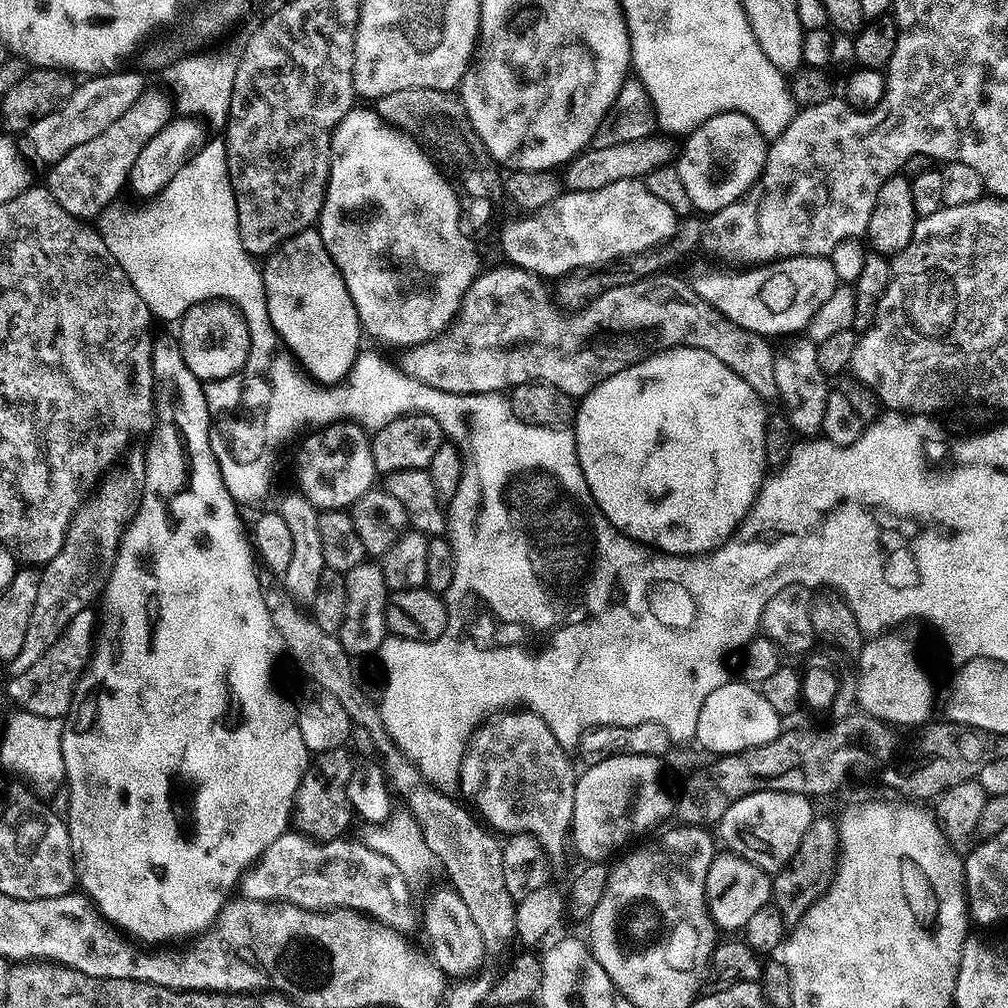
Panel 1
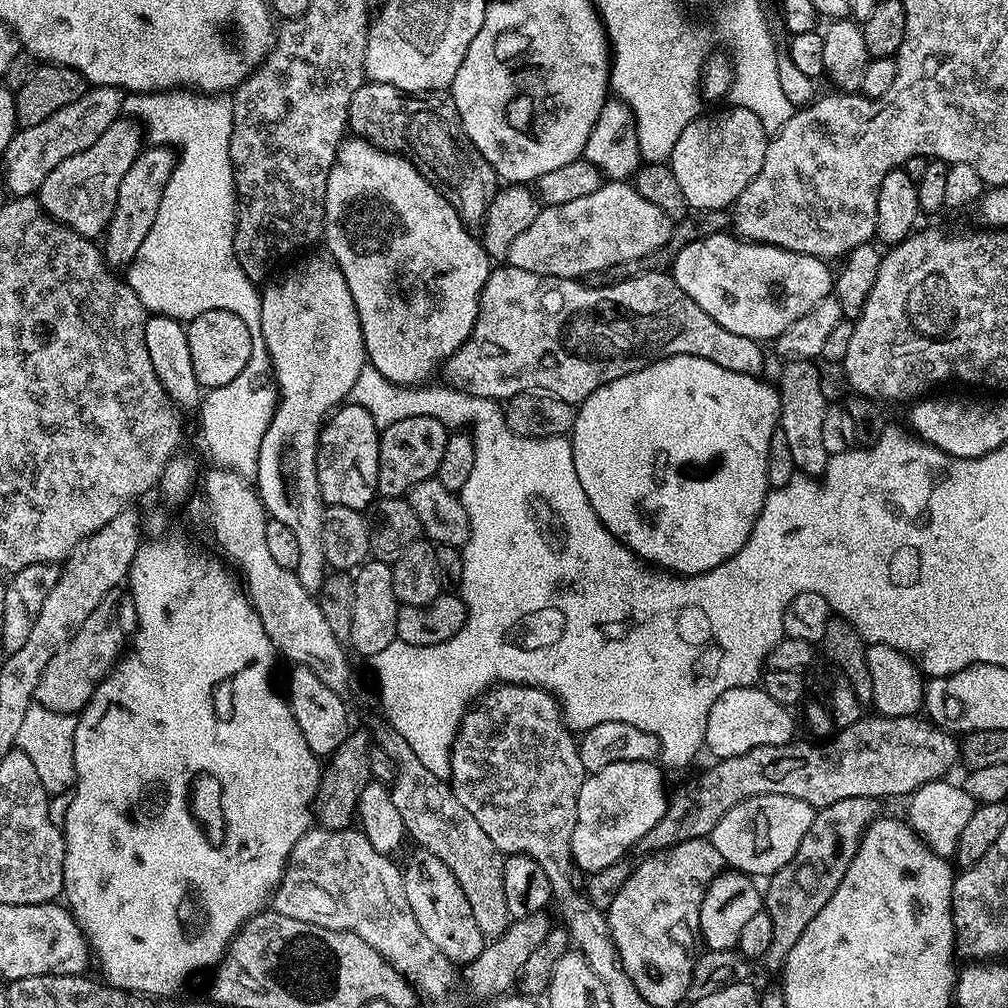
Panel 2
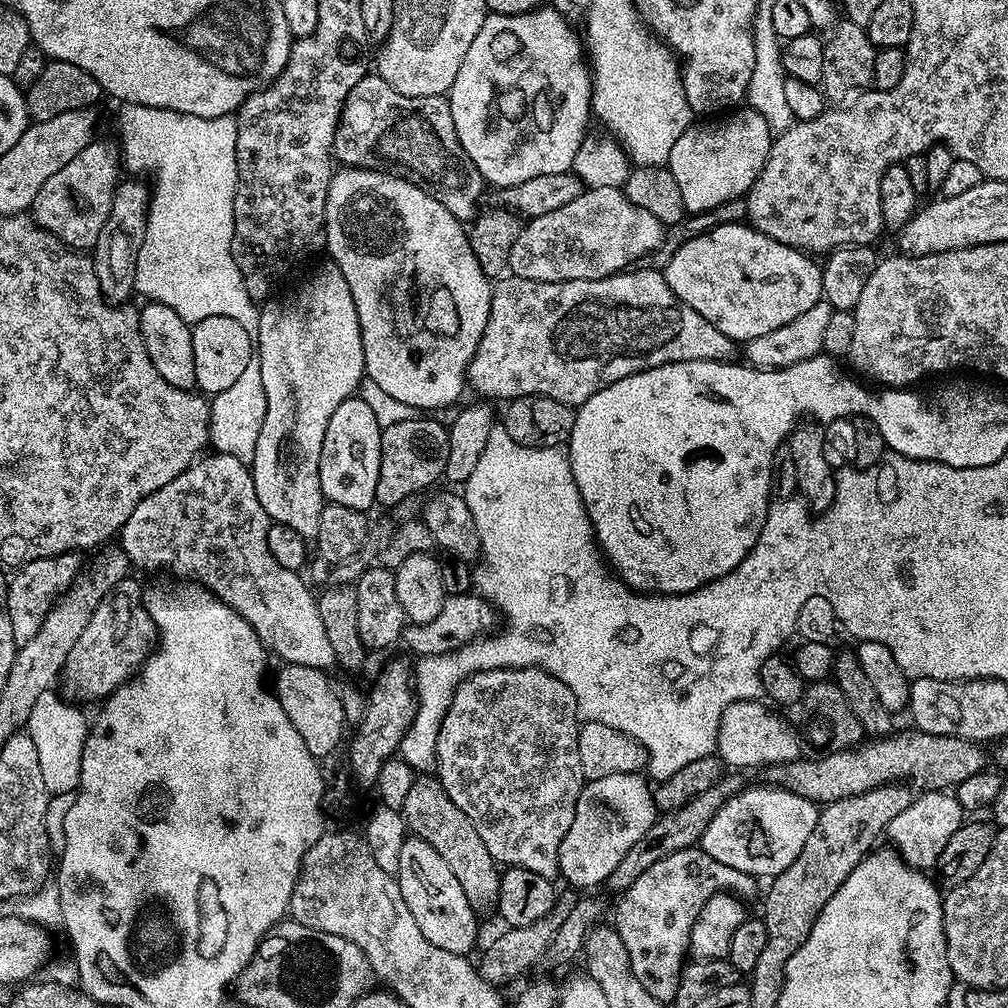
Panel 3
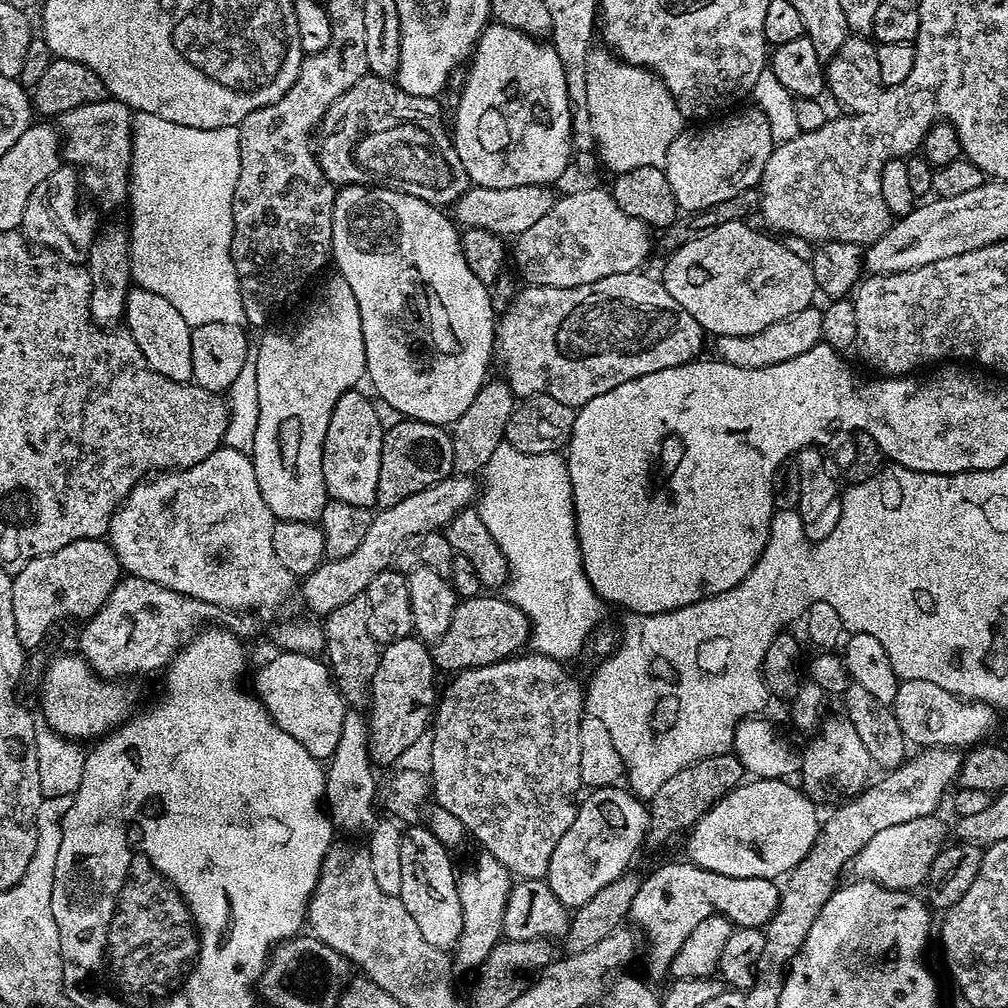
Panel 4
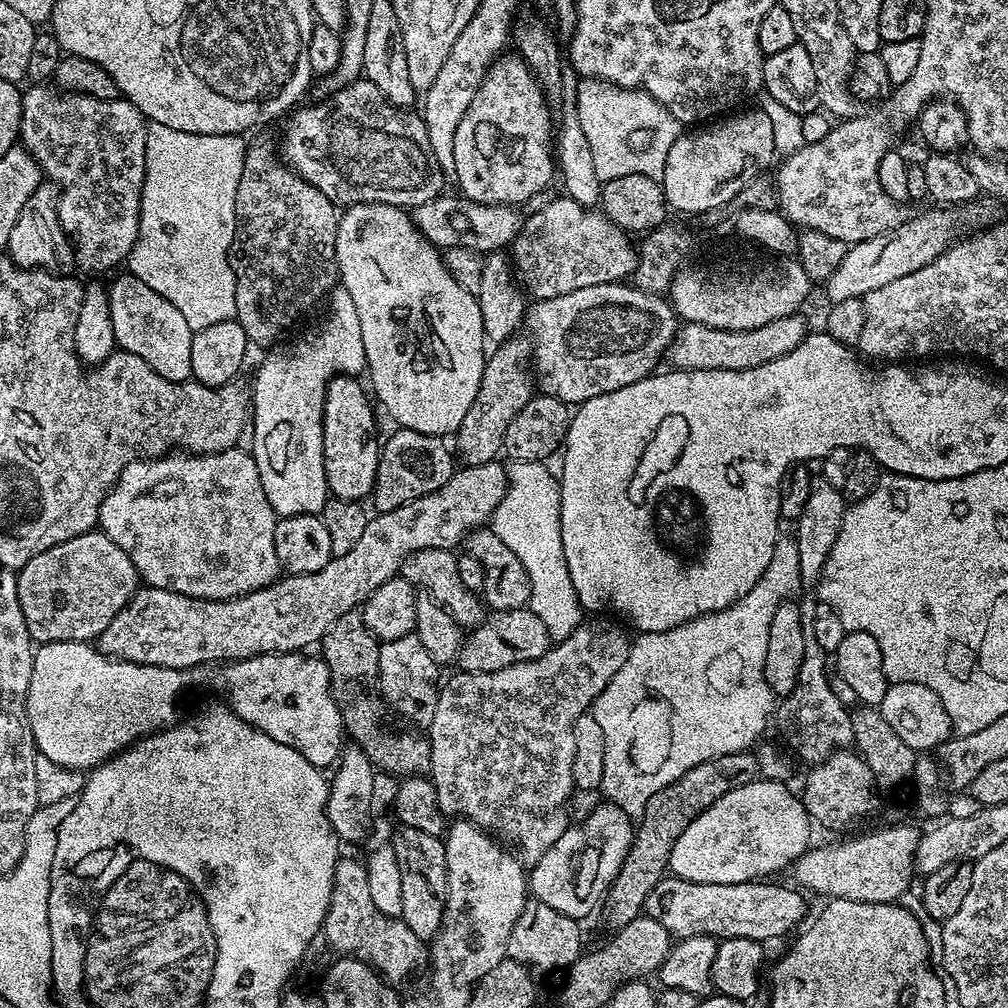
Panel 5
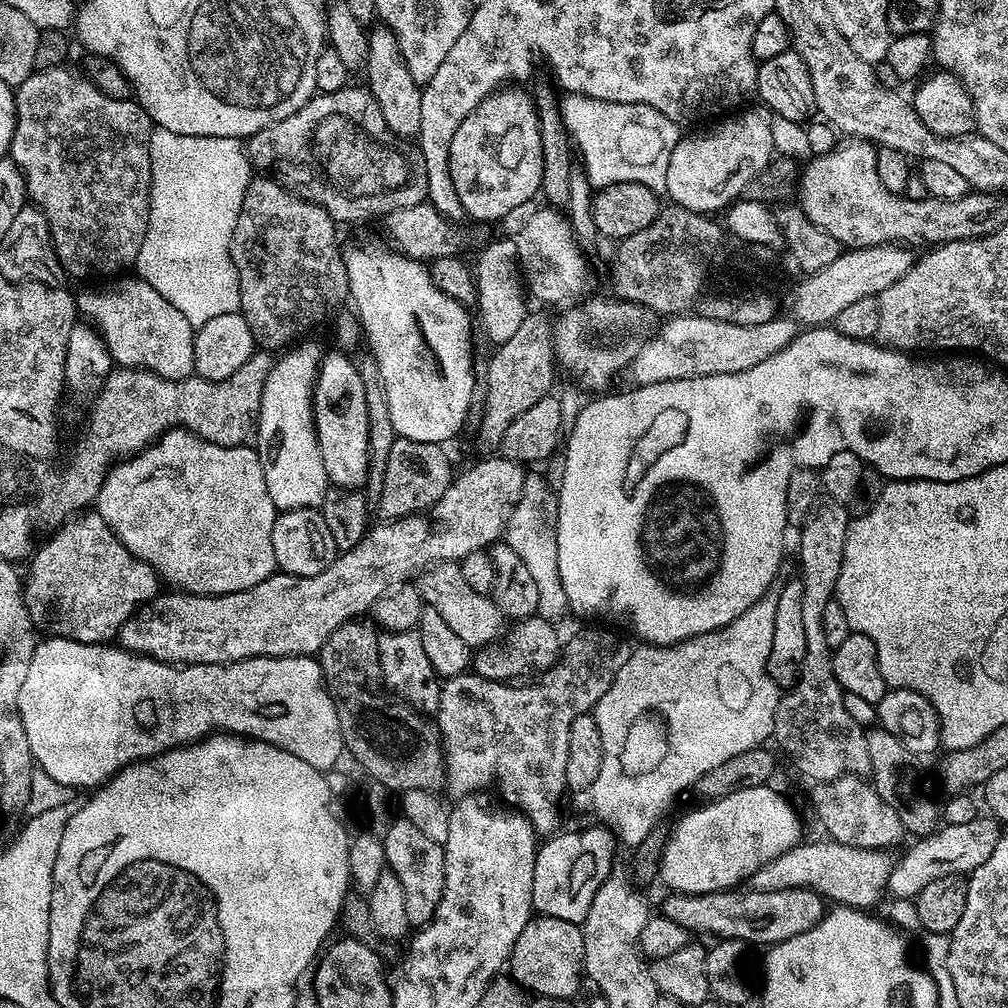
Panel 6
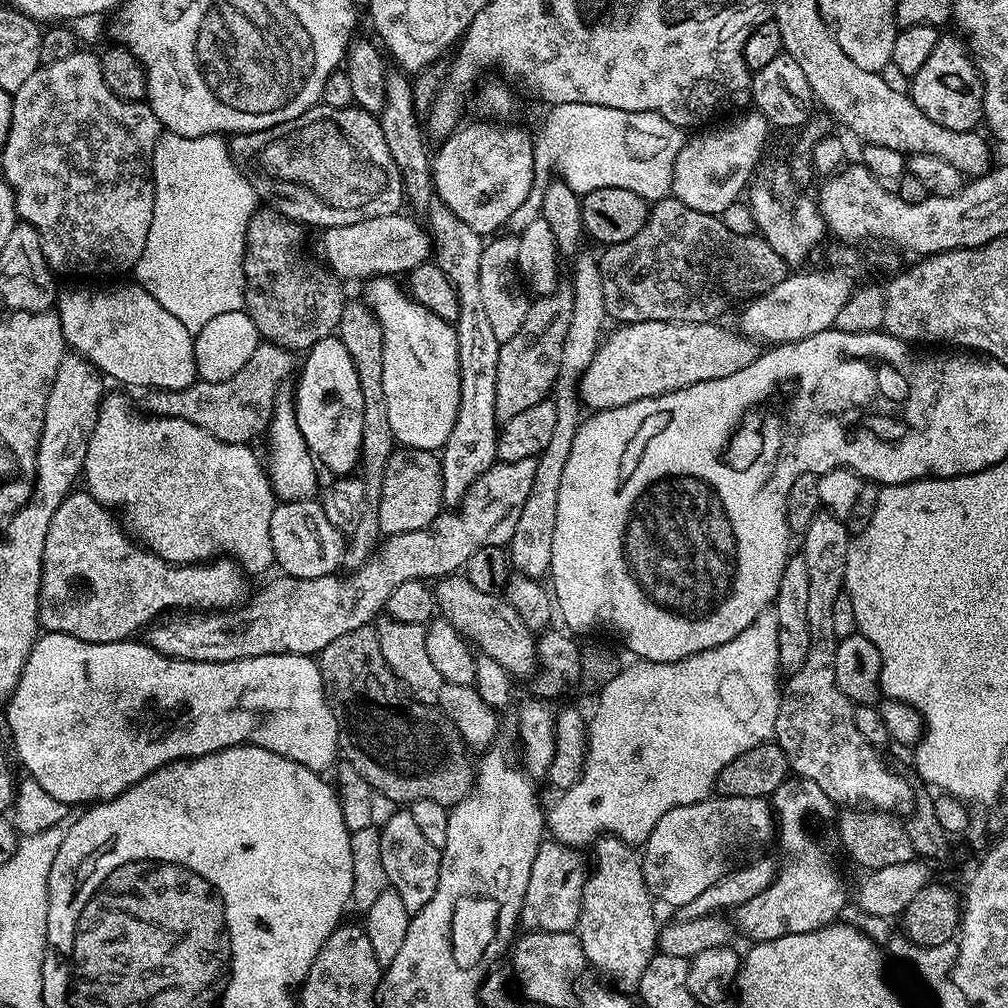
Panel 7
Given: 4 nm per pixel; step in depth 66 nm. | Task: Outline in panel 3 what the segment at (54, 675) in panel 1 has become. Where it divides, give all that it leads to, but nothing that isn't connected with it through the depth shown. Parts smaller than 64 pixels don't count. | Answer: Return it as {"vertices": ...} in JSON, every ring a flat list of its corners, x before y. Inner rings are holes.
{"vertices":[[126,578,122,582,118,582,118,586,114,586,106,598,102,598,102,602,98,606,98,610,94,610,90,622,86,622,86,630,82,630,78,642,74,642,74,647,70,649,62,671,62,684,64,682,62,692,65,697,76,702,92,700,95,696,106,698,119,684,137,675,144,661,152,655,153,647,158,640,158,633,150,614,144,609,145,589,140,588,139,582,132,579]]}

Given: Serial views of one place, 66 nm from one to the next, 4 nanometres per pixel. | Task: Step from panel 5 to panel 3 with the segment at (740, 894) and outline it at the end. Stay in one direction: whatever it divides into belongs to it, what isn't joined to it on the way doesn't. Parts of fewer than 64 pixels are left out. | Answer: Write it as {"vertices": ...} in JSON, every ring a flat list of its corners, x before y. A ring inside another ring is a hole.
{"vertices":[[697,846,678,850,654,862,619,897,614,921,616,933,626,946,634,978,654,998,675,1001,680,972,689,955,690,930,702,906,715,892,735,893,736,887,745,880,743,872,734,870,734,866,722,866,718,858,710,858,710,854]]}

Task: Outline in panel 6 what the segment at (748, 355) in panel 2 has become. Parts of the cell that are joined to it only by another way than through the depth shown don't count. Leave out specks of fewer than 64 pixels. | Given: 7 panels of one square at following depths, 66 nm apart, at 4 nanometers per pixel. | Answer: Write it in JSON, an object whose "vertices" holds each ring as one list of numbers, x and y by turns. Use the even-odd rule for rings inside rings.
{"vertices":[[609,298,609,300,590,300,586,304,579,304,580,303,577,303,575,306,572,306,577,306,577,308,569,307,567,310,564,310,569,310,569,312,562,313,560,316,560,321,558,319,555,321,552,330,552,345,554,346,554,350,556,351,556,362,557,365,559,365,561,369,563,369,563,371,565,368,565,370,568,371,569,374,577,380,577,382,575,381,575,383,579,385,581,389,589,390,588,388,602,388,598,390,604,390,607,389,604,387,606,387,607,384,610,383,611,380,614,379,615,376,623,370,623,368,625,371,625,369,627,369,629,365,631,365,632,359,634,359,634,357,639,354,640,347,643,346,644,341,648,339,650,333,653,331,654,323,652,324,652,320,654,320,654,316,653,313,648,311,648,309,643,308,641,304,632,304,629,302,629,300,618,300,615,298]]}

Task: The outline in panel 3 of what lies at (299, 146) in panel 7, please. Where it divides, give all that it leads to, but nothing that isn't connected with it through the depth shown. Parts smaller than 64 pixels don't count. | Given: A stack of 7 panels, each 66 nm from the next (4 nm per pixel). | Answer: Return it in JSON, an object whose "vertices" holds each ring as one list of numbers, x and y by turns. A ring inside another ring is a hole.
{"vertices":[[369,74,362,78,362,82,358,82,358,86,354,86,354,90,350,90,350,94,346,98,344,108,340,111,340,121,336,127,336,133,334,134,334,142,332,143,332,155,341,165,349,168,363,168,369,163,368,152,376,160,389,160,390,163,396,164,400,160,400,164,405,168,405,173,411,174,413,177,419,178,425,185,430,187,430,191,435,196,438,202,442,202,442,206,446,206,446,210,450,210,450,214,454,214,457,220,461,222,471,222,476,219,478,215,478,209,481,207,480,195,486,191,486,185,482,174,478,170,478,166,474,166,474,162,470,162,470,158,466,154,466,150,462,150,462,142,458,138,458,130,456,129,456,113,452,111,452,105,444,96,431,96,430,98,410,98,409,96,403,96,398,94,398,90,394,90,394,86,390,86,385,80,378,74]]}

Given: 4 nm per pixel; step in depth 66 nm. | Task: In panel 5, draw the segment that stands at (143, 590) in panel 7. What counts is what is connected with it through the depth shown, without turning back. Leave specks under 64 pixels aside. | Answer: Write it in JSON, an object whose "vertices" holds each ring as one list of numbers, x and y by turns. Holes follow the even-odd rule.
{"vertices":[[99,530,78,534,50,550,42,550,42,554,34,554,16,572,18,606,22,606,29,637,37,645,63,640,95,641,141,584,126,550,114,546]]}

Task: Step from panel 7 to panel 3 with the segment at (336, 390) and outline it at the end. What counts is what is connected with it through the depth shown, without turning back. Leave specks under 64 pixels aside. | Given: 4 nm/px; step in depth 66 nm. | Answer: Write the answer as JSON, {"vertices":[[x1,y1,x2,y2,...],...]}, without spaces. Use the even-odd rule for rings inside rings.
{"vertices":[[353,394,346,402,342,402,342,406,338,406,338,410,334,410,334,415,326,426,326,438,322,438,322,454,318,462,318,482,322,486,322,494,327,503,350,506,359,512,368,512,376,504,378,470,382,454,380,429,378,418,374,418,374,410,370,410,370,406,366,406,366,402,360,399,359,395]]}

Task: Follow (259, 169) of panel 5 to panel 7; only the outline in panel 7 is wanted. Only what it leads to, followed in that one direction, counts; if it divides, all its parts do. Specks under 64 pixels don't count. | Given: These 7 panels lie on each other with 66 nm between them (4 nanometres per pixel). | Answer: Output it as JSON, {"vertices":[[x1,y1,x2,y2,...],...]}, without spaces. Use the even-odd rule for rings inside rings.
{"vertices":[[268,208,255,212,246,234,244,306,267,343,289,350,307,350,339,329,346,284,323,263,315,264,300,253,306,231,303,223]]}

